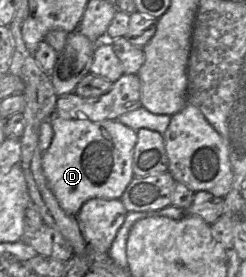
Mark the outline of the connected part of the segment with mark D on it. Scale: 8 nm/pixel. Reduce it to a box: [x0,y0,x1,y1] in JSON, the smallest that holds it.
[42,113,137,217]

